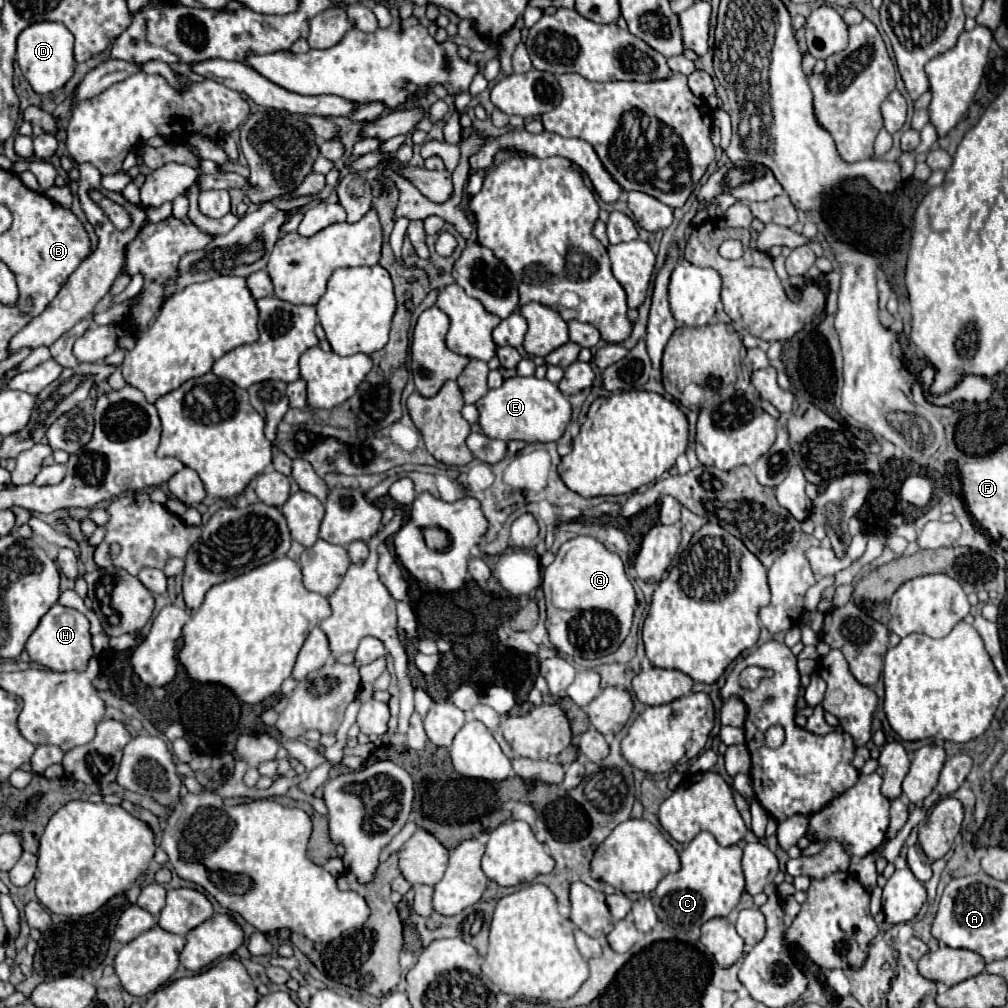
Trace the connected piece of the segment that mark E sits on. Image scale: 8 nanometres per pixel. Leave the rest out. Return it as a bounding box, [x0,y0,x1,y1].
[477,377,571,441]

